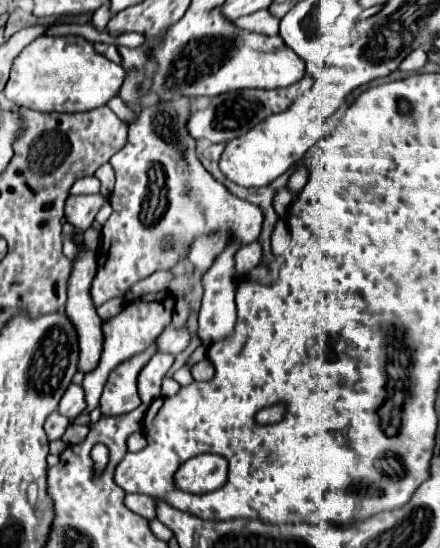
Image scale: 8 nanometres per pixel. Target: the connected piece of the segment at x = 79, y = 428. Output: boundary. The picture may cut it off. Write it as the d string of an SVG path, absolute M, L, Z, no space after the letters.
M71 423L66 429L62 440L68 445L78 444L86 438L89 430L89 426L87 425L85 426Z

